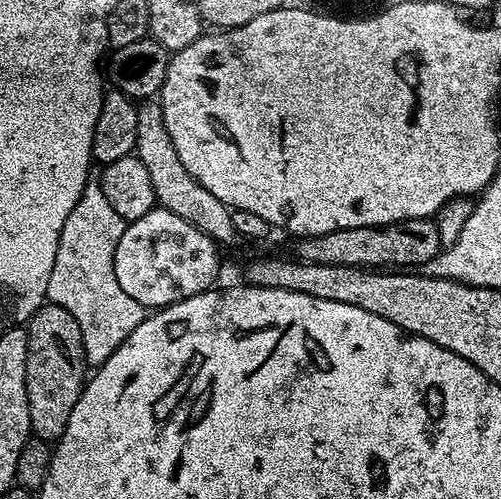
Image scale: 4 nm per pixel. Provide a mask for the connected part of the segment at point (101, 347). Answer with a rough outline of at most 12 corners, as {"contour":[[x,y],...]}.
{"contour":[[88,181],[65,220],[46,299],[93,368],[147,315],[117,281],[127,221]]}

